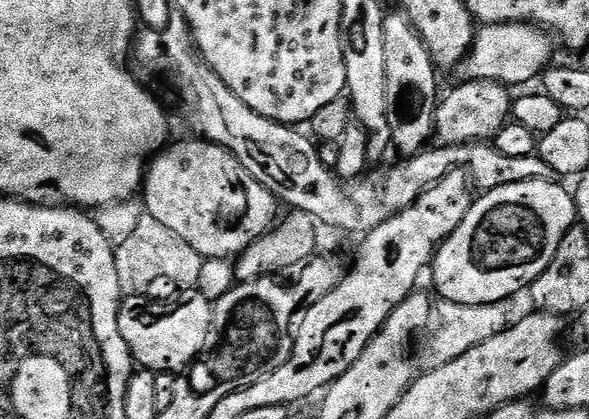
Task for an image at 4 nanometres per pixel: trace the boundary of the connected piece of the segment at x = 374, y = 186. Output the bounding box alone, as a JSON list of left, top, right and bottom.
[133,21,554,235]

